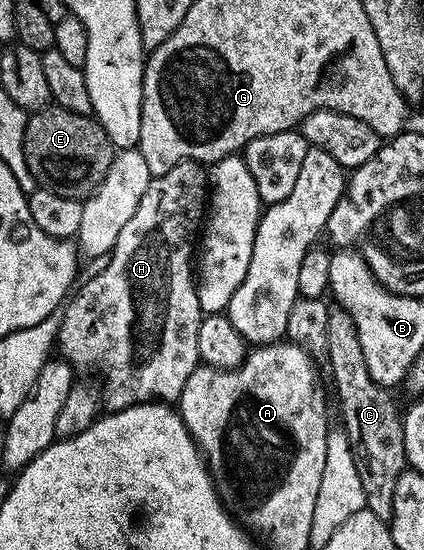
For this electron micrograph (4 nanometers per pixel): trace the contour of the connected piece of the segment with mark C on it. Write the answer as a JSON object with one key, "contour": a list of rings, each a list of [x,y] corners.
{"contour":[[[339,307],[329,308],[328,315],[330,319],[326,323],[326,347],[328,348],[326,364],[332,368],[332,381],[336,384],[336,397],[340,400],[341,411],[344,412],[342,428],[347,433],[349,443],[352,445],[354,463],[357,464],[358,476],[365,492],[366,508],[388,523],[392,520],[394,487],[406,471],[408,459],[404,446],[402,409],[396,406],[396,401],[392,398],[393,394],[390,390],[374,383],[374,379],[370,379],[370,367],[366,367],[366,355],[362,355],[362,343],[358,343],[358,327],[354,327],[354,319],[350,319],[348,312]]]}

